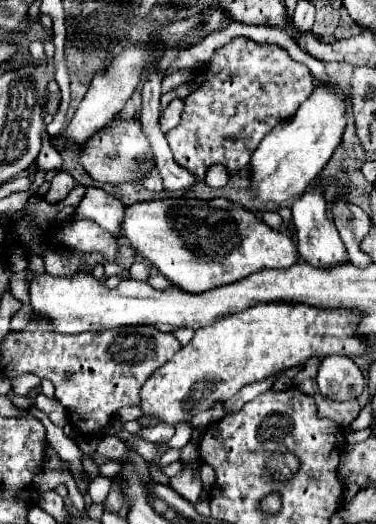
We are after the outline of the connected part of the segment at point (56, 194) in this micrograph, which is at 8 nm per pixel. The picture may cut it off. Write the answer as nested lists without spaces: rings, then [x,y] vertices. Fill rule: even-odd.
[[[58,171],[58,173],[54,175],[54,179],[52,179],[52,183],[50,183],[50,189],[48,189],[44,201],[46,201],[48,205],[56,205],[56,203],[60,203],[72,189],[74,189],[74,179],[72,179],[72,175],[70,175],[68,171]]]

